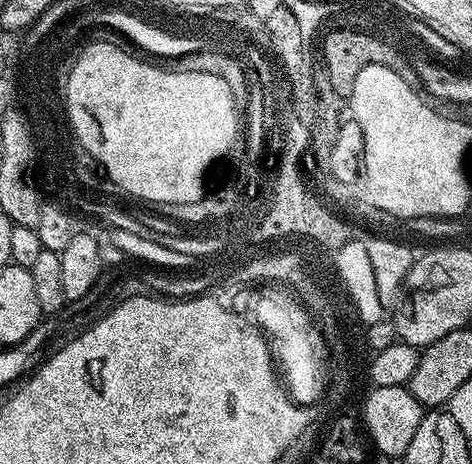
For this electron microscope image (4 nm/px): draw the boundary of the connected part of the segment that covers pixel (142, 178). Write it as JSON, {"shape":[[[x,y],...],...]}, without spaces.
{"shape":[[[91,42],[84,50],[78,51],[75,63],[68,74],[68,88],[66,97],[67,120],[71,130],[79,130],[79,138],[87,141],[87,146],[105,164],[105,169],[111,170],[113,177],[122,185],[127,185],[134,194],[145,194],[147,198],[158,198],[170,202],[174,208],[187,208],[187,198],[195,198],[199,194],[199,174],[203,174],[203,166],[215,158],[215,154],[227,150],[231,142],[231,136],[238,134],[239,127],[236,124],[240,111],[236,109],[236,103],[232,92],[229,90],[229,81],[202,72],[167,72],[158,64],[151,66],[141,59],[135,58],[134,53],[127,53],[113,44],[103,42]]]}

